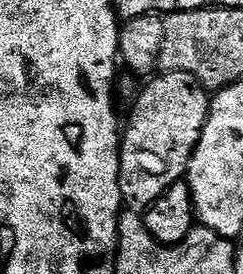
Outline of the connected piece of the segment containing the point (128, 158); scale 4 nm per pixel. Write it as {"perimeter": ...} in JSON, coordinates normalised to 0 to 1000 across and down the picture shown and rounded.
{"perimeter":[[[654,263],[597,299],[584,343],[551,369],[551,401],[535,412],[535,445],[514,445],[494,500],[494,712],[502,745],[531,774],[597,781],[605,763],[691,697],[728,661],[765,642],[790,566],[823,522],[840,449],[864,416],[868,343],[790,274],[770,266]]]}

